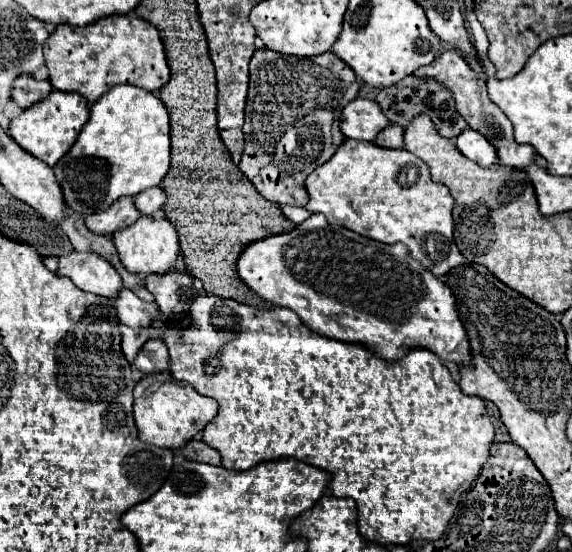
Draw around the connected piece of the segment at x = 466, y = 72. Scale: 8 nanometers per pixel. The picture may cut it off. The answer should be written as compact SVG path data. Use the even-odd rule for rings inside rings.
M448 49L444 51L434 63L422 67L416 71L416 77L424 77L424 79L436 79L436 83L440 83L444 89L452 91L452 99L456 103L456 111L466 119L470 129L476 129L480 135L484 135L498 153L498 163L506 165L506 167L516 167L522 169L526 165L532 163L532 159L536 157L536 151L528 145L518 145L512 139L512 129L510 129L510 119L504 115L504 111L500 111L500 107L496 107L496 103L490 101L488 91L486 91L486 81L482 77L478 77L470 65L464 61L464 57L454 51Z

